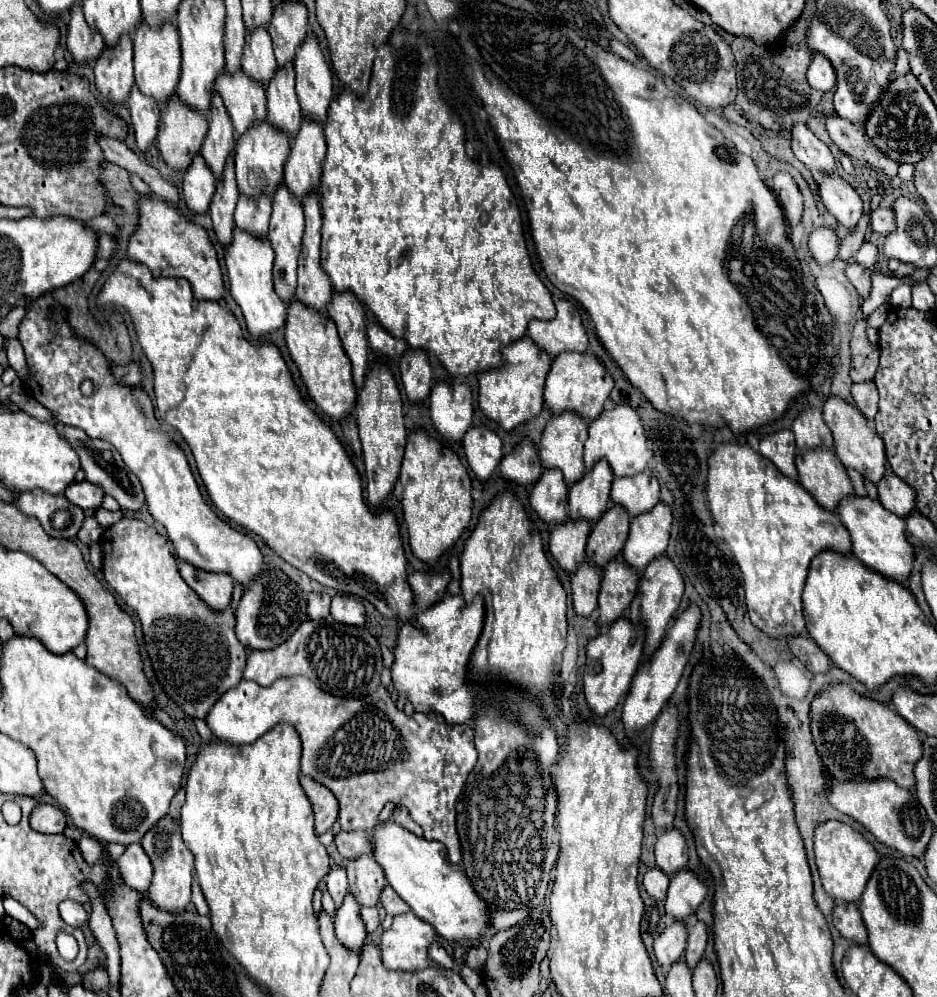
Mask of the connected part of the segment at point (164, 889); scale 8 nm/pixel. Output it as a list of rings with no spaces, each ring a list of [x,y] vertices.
[[[170,816],[160,818],[148,830],[148,834],[144,834],[142,846],[144,846],[144,850],[150,856],[152,866],[154,866],[154,880],[152,880],[152,886],[148,890],[148,898],[152,900],[152,904],[156,908],[162,908],[166,912],[184,910],[190,904],[190,882],[192,882],[192,874],[194,874],[194,856],[180,836],[178,822]]]

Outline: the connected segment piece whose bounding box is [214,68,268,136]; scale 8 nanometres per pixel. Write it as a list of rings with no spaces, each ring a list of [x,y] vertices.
[[[242,68],[234,74],[222,70],[214,86],[224,98],[224,106],[232,118],[238,136],[244,134],[246,126],[252,126],[252,122],[260,122],[266,118],[266,90]]]

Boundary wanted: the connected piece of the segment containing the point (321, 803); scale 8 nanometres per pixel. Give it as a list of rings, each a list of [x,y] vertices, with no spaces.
[[[300,776],[300,784],[306,792],[306,796],[312,802],[314,818],[316,818],[316,834],[322,834],[332,828],[332,824],[338,820],[338,800],[336,796],[320,782],[316,782],[310,776]]]

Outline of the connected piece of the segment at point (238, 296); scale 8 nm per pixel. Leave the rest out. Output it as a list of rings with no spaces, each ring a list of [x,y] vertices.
[[[234,226],[232,242],[226,248],[224,260],[226,260],[228,280],[230,280],[230,292],[244,312],[246,326],[248,326],[250,334],[254,338],[262,338],[264,334],[282,328],[286,322],[286,304],[274,292],[274,284],[272,284],[274,250],[270,246],[270,240],[250,234],[250,232],[244,232]]]

